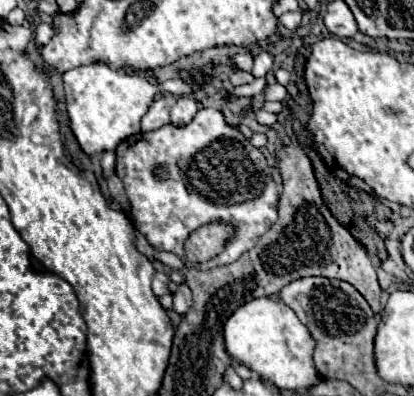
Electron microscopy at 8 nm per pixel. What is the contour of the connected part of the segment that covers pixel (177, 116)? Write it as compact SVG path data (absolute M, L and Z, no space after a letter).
M179 97L171 109L171 123L173 125L187 125L197 113L197 103L191 97Z

